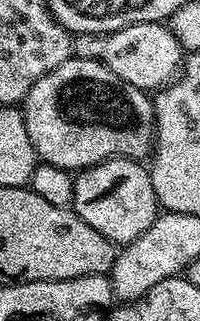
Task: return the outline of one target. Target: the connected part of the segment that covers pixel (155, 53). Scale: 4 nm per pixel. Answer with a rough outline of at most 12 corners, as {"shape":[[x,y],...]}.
{"shape":[[141,22],[105,35],[101,61],[126,85],[157,92],[184,51],[169,25]]}

